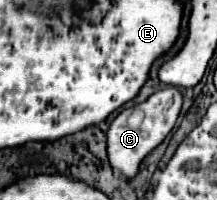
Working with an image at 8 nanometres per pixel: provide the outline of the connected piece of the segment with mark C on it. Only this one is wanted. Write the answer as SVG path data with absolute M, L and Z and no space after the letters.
M170 86L166 90L154 92L146 102L134 104L124 108L114 122L110 124L106 138L108 138L108 160L114 170L118 170L126 180L134 180L140 168L140 162L150 154L174 128L176 118L182 108L182 94L178 88Z

